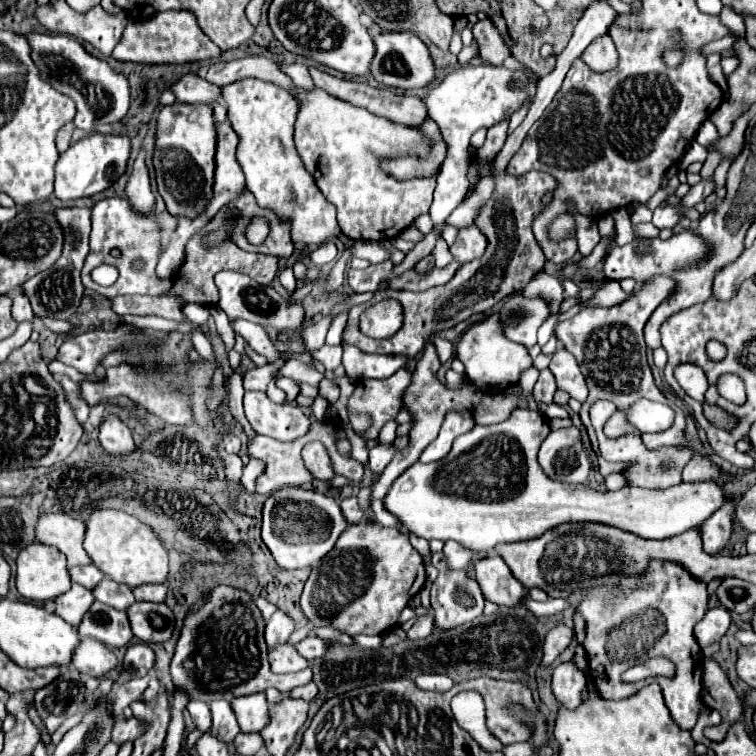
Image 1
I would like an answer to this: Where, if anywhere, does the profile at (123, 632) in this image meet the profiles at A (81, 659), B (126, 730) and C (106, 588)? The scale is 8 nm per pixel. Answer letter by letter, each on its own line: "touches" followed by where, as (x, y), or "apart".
A: touches (99, 640)
B: apart
C: touches (109, 605)

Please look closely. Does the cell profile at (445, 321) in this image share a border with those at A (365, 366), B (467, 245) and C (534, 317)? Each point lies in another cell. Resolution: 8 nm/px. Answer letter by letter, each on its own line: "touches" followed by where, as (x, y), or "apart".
A: touches (374, 353)
B: touches (485, 245)
C: touches (513, 293)

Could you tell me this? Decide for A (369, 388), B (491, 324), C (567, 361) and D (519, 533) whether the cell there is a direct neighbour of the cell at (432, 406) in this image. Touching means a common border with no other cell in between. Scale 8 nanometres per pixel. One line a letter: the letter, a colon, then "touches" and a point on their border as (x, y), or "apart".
A: touches (406, 388)
B: touches (476, 387)
C: apart
D: touches (397, 477)

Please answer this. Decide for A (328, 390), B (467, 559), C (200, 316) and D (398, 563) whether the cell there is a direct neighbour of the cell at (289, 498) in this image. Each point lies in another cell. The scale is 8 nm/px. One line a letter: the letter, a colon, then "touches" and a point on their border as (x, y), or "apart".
A: apart
B: apart
C: apart
D: touches (335, 543)

